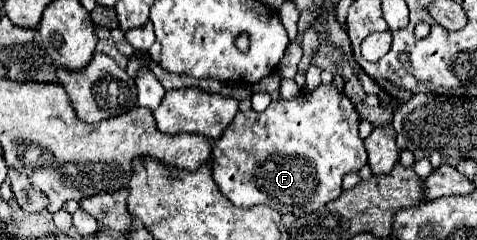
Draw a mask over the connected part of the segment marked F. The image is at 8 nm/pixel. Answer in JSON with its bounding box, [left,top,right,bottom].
[213,84,367,216]

